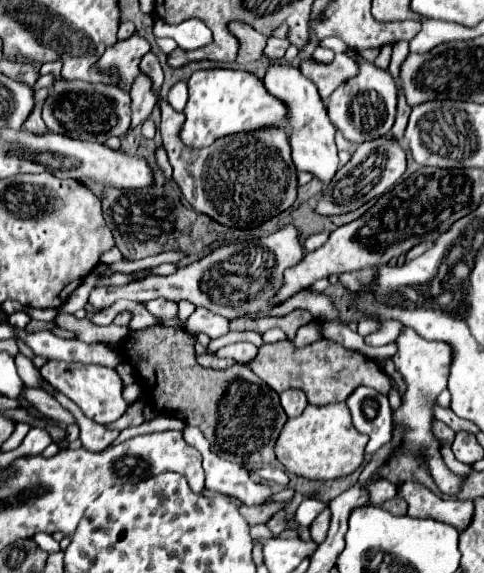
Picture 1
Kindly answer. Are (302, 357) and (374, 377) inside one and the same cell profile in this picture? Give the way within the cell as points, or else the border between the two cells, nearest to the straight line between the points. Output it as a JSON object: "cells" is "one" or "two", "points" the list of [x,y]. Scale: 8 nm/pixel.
{"cells":"one","points":[[342,375]]}

